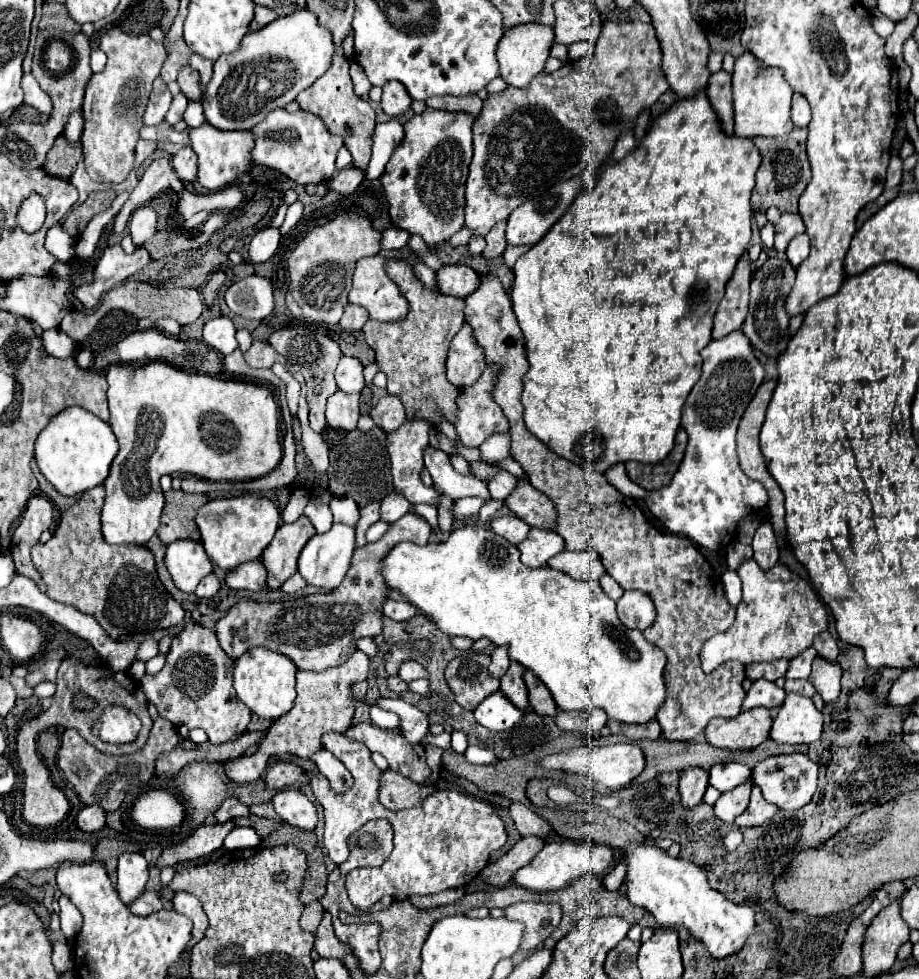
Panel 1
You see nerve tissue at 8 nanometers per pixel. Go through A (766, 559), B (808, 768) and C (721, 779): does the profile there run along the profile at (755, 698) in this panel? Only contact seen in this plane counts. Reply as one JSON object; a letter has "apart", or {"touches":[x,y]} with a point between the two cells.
{"A":"apart","B":"apart","C":"apart"}

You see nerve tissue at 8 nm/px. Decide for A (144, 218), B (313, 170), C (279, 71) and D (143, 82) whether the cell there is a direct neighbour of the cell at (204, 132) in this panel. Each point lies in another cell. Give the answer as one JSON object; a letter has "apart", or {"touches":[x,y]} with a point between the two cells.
{"A":"apart","B":{"touches":[253,147]},"C":{"touches":[226,130]},"D":"apart"}

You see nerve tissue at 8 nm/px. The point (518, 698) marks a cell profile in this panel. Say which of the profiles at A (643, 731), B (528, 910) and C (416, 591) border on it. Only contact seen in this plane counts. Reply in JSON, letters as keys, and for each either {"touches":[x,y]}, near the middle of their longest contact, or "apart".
{"A":"apart","B":"apart","C":{"touches":[519,663]}}

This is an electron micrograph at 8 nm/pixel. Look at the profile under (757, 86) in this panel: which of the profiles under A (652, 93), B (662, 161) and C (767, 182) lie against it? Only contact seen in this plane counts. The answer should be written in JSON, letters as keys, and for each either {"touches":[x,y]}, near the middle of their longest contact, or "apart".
{"A":"apart","B":{"touches":[742,136]},"C":{"touches":[774,138]}}

